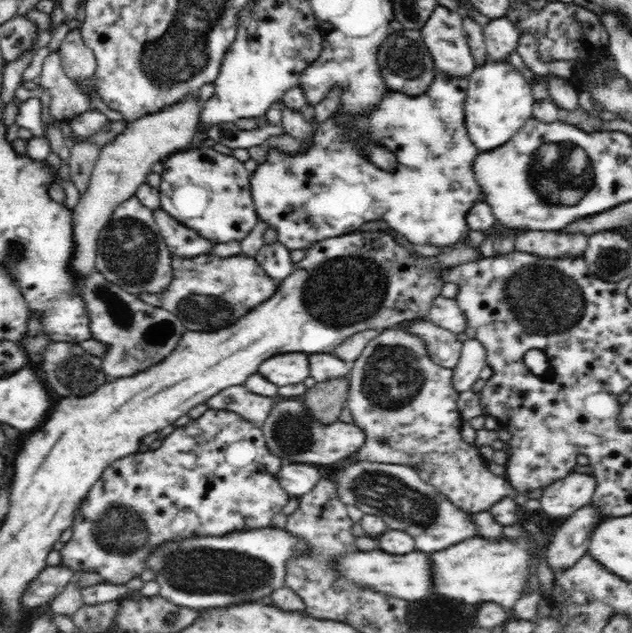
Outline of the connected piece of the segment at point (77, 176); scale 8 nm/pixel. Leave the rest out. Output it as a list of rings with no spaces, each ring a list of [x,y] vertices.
[[[87,140],[74,142],[74,144],[70,143],[70,148],[71,153],[68,160],[69,176],[81,195],[88,188],[93,166],[98,160],[101,149]]]

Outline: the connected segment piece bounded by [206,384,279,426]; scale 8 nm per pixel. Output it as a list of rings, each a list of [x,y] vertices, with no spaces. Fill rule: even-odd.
[[[238,384],[220,390],[218,394],[214,394],[212,398],[206,400],[206,405],[210,409],[236,412],[243,419],[259,426],[266,420],[266,416],[270,414],[270,410],[278,398],[278,396],[274,396],[274,398],[258,396],[258,394],[246,390],[244,385]]]

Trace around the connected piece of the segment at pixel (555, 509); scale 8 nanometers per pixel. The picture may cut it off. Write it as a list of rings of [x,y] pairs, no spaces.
[[[572,471],[543,489],[539,498],[540,508],[553,520],[560,522],[579,508],[591,504],[598,492],[599,484],[594,474]]]

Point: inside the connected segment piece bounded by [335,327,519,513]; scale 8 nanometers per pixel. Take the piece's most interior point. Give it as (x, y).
(407, 407)

